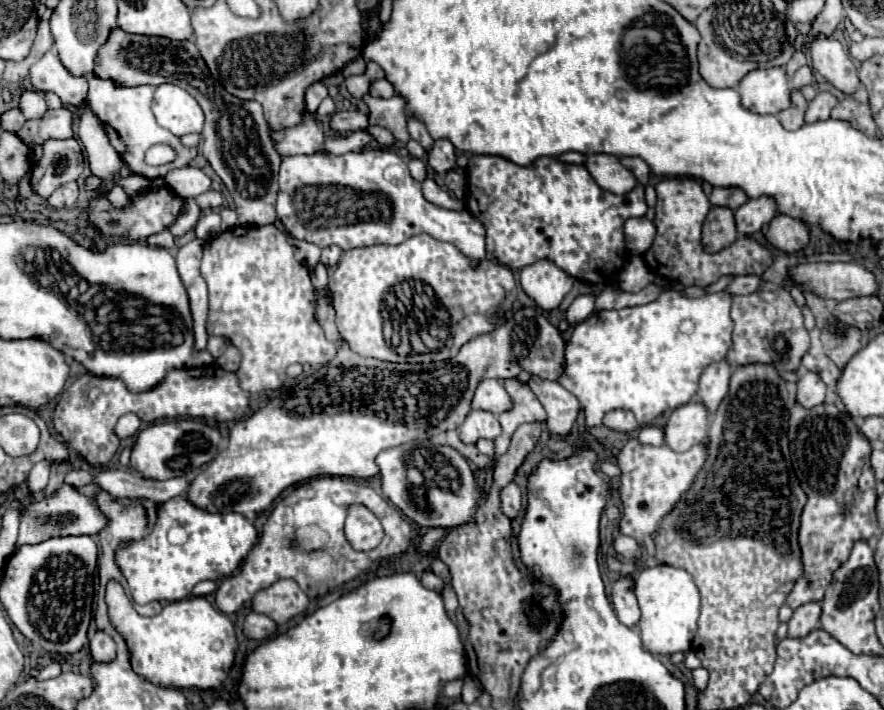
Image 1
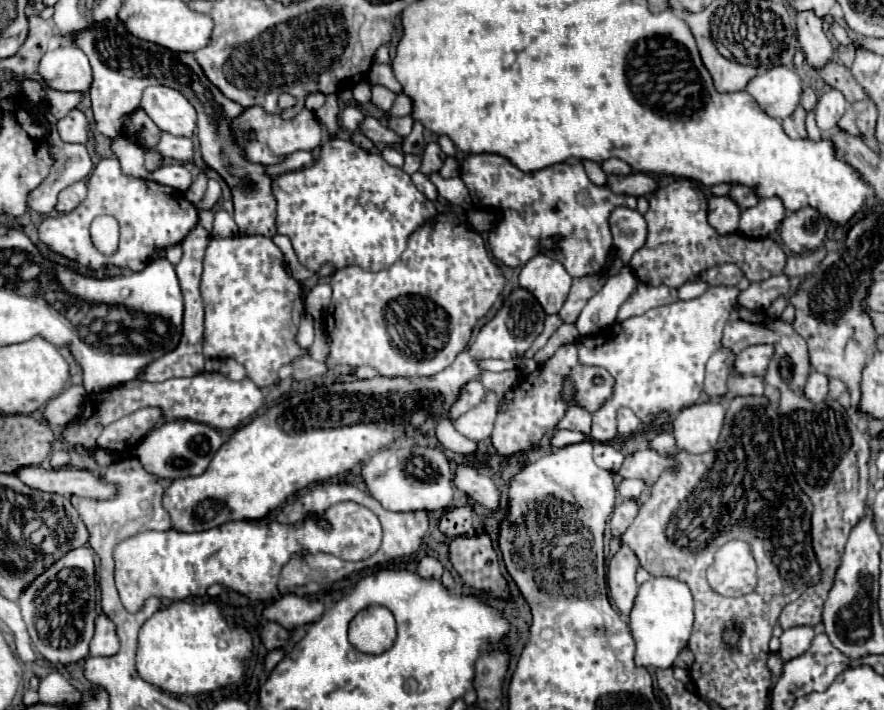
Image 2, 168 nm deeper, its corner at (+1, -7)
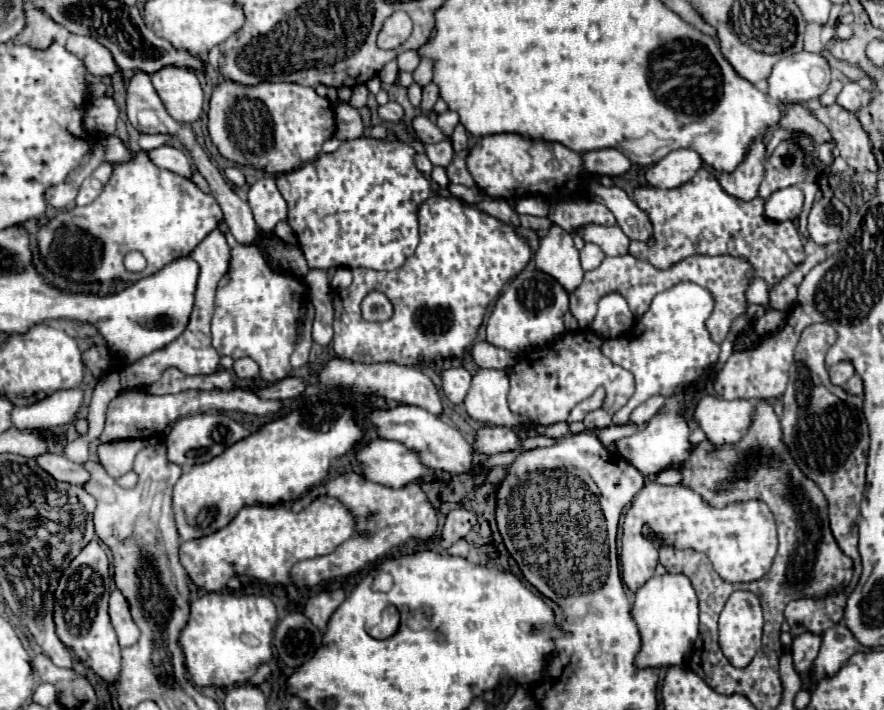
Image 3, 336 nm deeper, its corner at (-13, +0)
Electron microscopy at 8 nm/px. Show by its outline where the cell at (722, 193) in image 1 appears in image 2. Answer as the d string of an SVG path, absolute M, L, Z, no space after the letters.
M736 185L732 191L730 191L730 197L740 205L740 209L748 209L748 207L754 207L760 197L756 195L756 191L752 187L746 187L746 185Z

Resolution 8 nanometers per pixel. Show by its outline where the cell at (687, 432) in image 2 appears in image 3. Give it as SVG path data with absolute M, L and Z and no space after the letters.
M702 396L694 406L694 420L714 446L738 442L750 426L754 404L748 400L724 400Z

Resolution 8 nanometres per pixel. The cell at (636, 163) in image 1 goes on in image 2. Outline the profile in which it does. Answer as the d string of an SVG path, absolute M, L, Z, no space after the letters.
M616 157L602 161L600 167L602 167L602 171L606 175L622 175L622 177L630 175L630 167L626 163L622 163L622 159L616 159Z

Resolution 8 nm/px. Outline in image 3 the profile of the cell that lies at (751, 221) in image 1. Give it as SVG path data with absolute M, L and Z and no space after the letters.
M788 186L782 190L776 190L764 206L764 214L766 218L774 220L774 222L784 222L784 220L794 220L800 216L802 212L802 202L804 202L804 194L798 186Z

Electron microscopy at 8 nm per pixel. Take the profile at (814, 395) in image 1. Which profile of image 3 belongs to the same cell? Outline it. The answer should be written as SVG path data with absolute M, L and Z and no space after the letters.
M838 362L838 364L830 366L828 372L830 372L830 382L834 386L842 386L854 374L854 368L850 362Z

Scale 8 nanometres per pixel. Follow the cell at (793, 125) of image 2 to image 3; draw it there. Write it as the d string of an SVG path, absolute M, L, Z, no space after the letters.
M794 104L786 116L780 120L780 124L772 130L768 142L766 142L766 158L774 152L774 148L790 134L790 132L806 132L812 136L812 140L816 144L822 142L830 142L832 136L828 132L828 128L824 124L820 124L820 120L816 120L816 116L812 116L810 108L806 104Z

